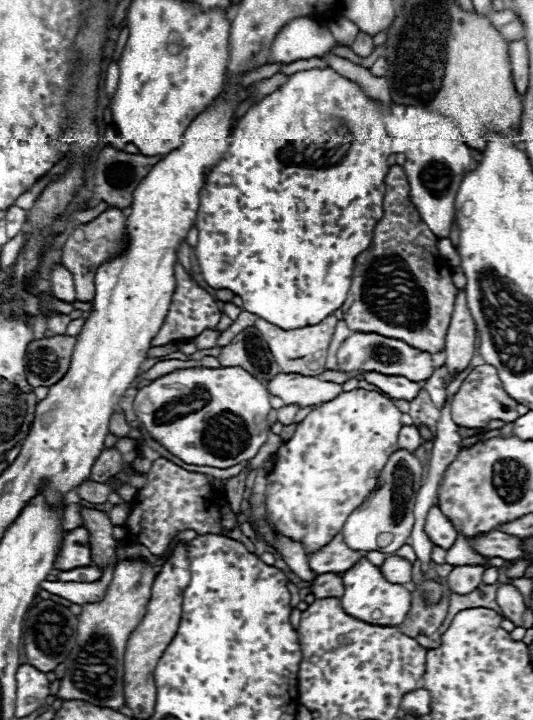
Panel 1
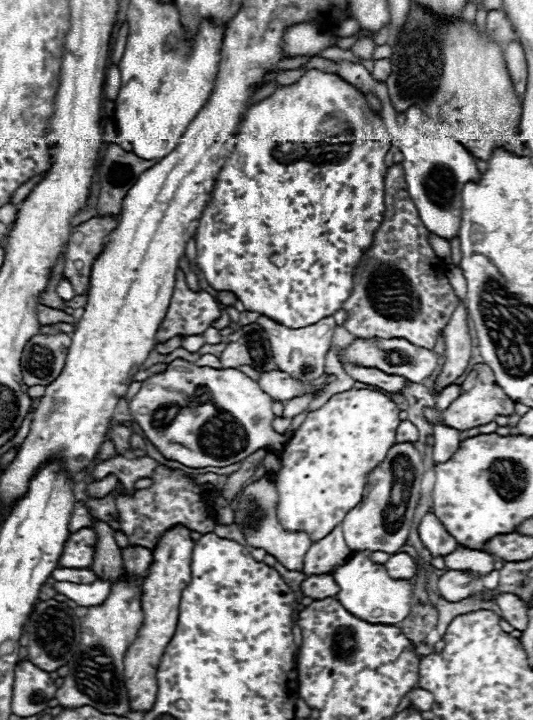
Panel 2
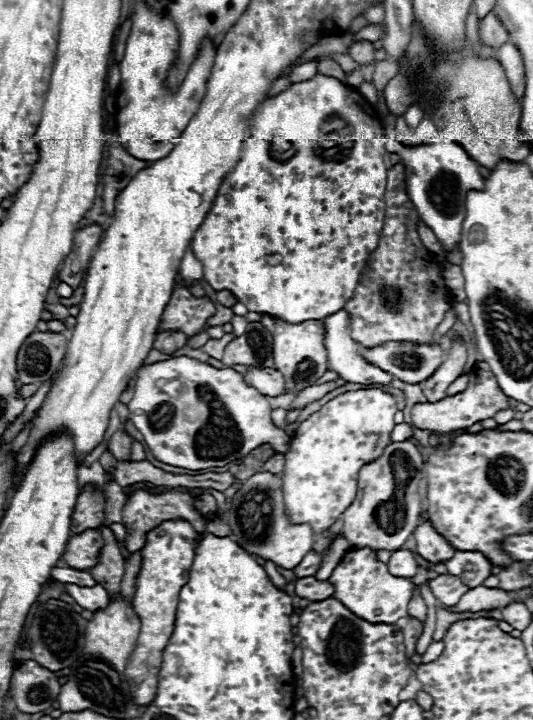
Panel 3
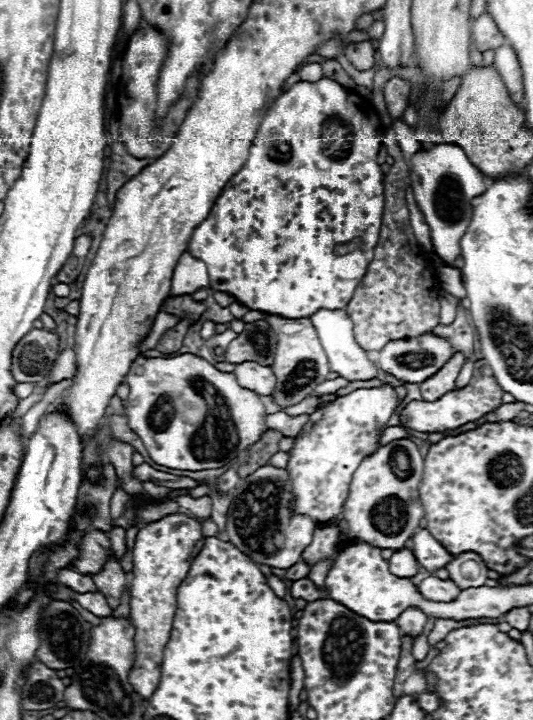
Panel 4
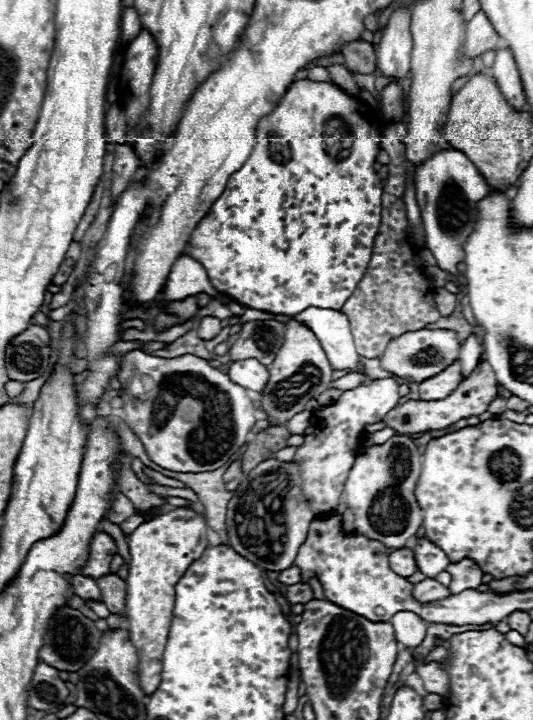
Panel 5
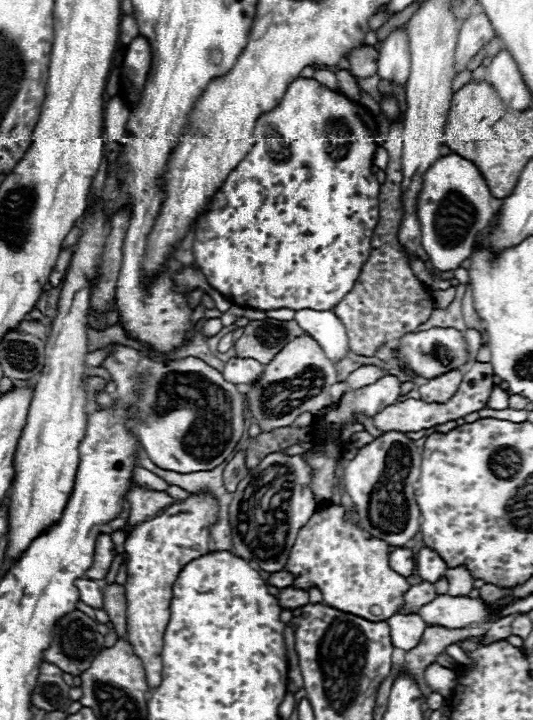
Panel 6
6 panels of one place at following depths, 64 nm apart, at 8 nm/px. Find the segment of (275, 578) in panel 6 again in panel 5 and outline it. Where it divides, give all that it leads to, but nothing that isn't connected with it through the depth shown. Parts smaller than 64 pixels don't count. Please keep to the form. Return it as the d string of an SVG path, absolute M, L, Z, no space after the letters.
M290 566L290 568L286 568L286 572L280 572L280 576L278 576L278 580L282 582L282 584L286 584L286 586L292 586L292 584L296 584L296 582L300 582L300 568L298 566Z

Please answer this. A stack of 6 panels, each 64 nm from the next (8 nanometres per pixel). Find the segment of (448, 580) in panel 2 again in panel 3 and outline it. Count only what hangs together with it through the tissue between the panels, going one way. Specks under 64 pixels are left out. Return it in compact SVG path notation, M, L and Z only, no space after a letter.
M442 574L430 580L430 588L434 592L434 596L446 604L446 606L454 606L460 602L460 598L470 590L458 576L454 574Z

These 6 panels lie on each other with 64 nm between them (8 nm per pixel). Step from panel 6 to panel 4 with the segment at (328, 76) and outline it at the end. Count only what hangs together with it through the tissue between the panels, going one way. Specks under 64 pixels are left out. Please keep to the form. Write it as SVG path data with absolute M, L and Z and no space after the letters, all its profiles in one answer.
M304 64L298 68L298 74L300 74L300 80L306 80L306 82L316 82L324 76L320 64Z

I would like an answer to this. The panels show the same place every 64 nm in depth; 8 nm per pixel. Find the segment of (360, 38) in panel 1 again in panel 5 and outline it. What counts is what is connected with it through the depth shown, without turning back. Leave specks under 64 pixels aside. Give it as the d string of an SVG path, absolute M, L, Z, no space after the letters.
M350 42L342 48L342 56L346 62L346 68L358 74L372 74L376 72L376 52L370 42Z

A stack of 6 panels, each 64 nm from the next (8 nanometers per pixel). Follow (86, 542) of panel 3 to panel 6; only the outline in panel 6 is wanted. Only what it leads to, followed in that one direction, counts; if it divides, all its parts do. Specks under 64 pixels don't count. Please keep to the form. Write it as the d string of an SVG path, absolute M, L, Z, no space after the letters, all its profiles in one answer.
M100 534L96 538L96 546L94 546L94 560L92 566L84 572L84 576L90 576L92 580L102 580L112 564L116 556L116 548L114 542L110 538L110 534Z

